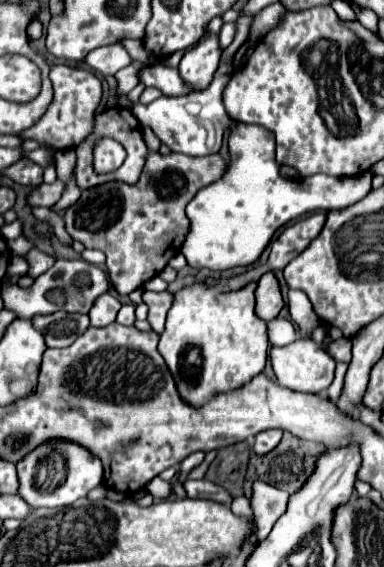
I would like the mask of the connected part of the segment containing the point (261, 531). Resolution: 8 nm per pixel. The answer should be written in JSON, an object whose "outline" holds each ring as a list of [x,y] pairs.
{"outline":[[[258,480],[258,482],[254,482],[254,494],[252,494],[250,502],[252,502],[254,518],[256,518],[254,536],[256,536],[256,540],[264,540],[270,534],[274,522],[286,512],[288,492],[270,488],[268,484],[262,484]]]}

